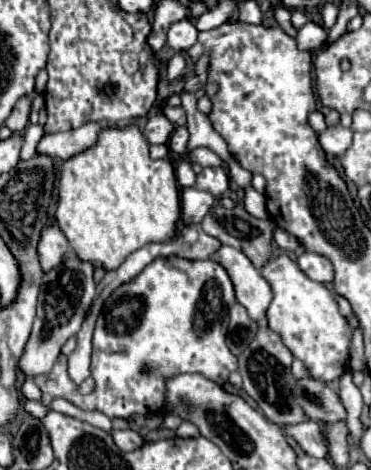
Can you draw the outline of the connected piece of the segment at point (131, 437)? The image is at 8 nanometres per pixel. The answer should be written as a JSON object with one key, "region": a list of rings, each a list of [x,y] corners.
{"region":[[[113,429],[113,431],[111,431],[111,437],[115,439],[115,443],[117,443],[123,451],[135,451],[135,449],[139,449],[139,447],[145,443],[143,437],[141,437],[139,433],[131,431],[131,429],[127,429],[127,431]]]}

